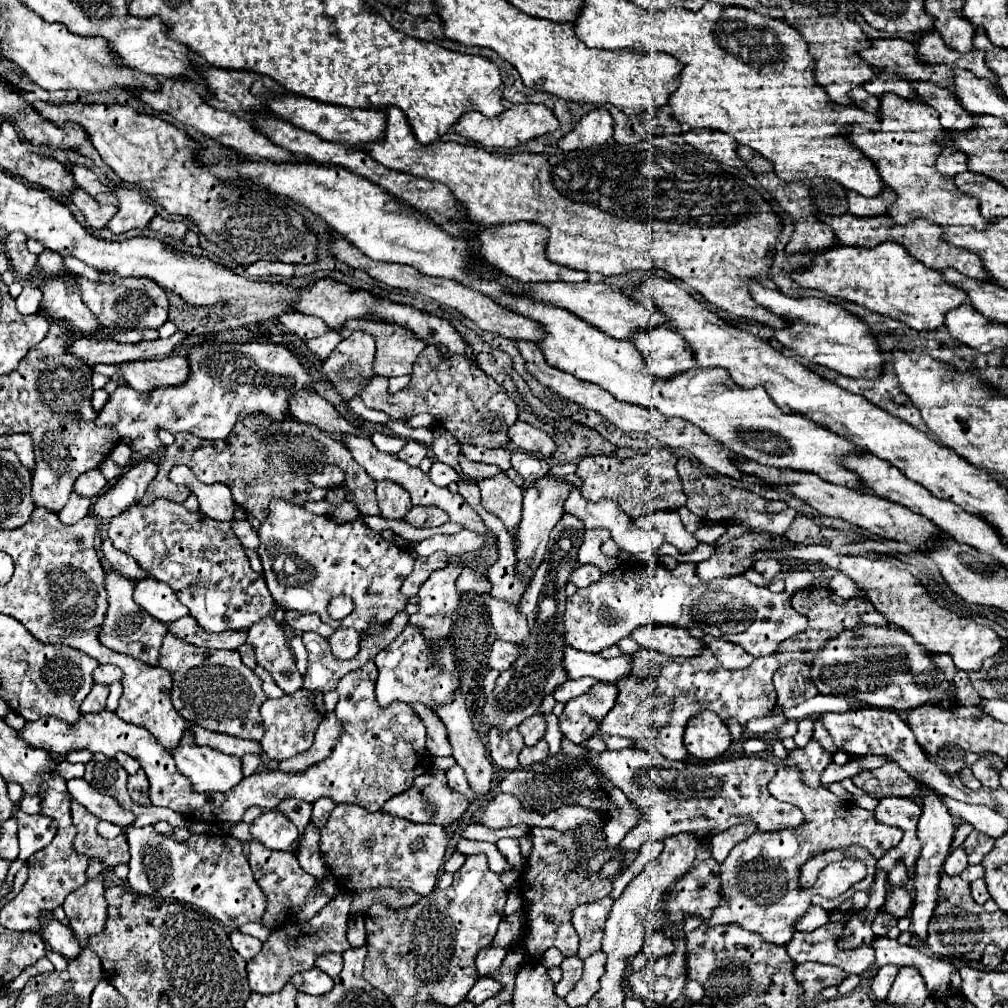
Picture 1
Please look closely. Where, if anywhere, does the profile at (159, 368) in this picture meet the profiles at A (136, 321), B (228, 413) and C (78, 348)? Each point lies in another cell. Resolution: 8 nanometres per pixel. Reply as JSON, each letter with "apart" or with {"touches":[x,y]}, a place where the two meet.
{"A":"apart","B":{"touches":[161,387]},"C":{"touches":[146,359]}}

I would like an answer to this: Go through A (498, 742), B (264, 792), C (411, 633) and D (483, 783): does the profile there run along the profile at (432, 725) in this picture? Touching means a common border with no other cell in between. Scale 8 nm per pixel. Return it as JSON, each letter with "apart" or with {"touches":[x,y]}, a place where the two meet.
{"A":"apart","B":{"touches":[424,728]},"C":{"touches":[422,703]},"D":{"touches":[446,730]}}

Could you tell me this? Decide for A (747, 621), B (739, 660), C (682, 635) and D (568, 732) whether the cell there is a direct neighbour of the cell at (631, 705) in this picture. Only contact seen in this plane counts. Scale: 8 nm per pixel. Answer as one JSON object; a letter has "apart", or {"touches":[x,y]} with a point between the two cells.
{"A":{"touches":[764,655]},"B":{"touches":[722,665]},"C":{"touches":[670,655]},"D":{"touches":[612,705]}}

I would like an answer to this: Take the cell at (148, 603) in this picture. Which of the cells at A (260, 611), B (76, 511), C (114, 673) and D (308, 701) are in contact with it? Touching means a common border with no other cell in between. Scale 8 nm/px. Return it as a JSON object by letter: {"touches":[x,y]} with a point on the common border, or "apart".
{"A":{"touches":[173,592]},"B":"apart","C":"apart","D":"apart"}

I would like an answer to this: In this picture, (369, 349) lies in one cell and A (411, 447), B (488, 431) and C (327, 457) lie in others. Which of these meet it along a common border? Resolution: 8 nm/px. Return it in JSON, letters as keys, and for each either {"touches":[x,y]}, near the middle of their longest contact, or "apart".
{"A":"apart","B":{"touches":[367,385]},"C":"apart"}

